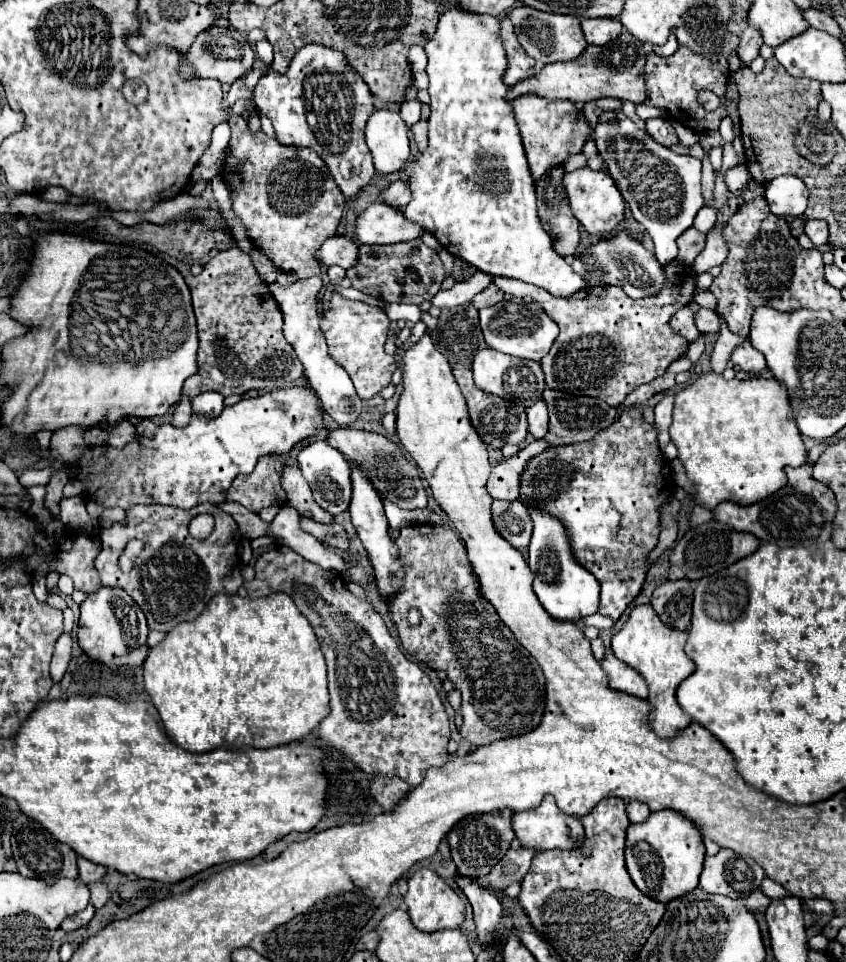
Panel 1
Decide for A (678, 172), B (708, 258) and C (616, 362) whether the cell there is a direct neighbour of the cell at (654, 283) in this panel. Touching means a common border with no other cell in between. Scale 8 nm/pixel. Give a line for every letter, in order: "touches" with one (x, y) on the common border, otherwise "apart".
A: touches (658, 260)
B: apart
C: touches (643, 297)

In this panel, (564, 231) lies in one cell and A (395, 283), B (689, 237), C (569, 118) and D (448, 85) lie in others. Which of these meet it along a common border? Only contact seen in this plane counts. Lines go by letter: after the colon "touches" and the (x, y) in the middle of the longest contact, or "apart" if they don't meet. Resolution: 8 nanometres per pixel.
A: apart
B: apart
C: touches (548, 170)
D: touches (542, 226)

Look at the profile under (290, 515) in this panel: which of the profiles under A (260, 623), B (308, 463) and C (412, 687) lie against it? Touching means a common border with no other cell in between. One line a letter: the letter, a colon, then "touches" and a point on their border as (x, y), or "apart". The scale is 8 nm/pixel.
A: apart
B: apart
C: touches (310, 560)

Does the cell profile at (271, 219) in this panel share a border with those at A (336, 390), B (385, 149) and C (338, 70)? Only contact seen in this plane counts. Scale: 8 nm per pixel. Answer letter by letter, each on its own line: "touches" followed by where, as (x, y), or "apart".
A: touches (309, 276)
B: apart
C: touches (323, 162)

